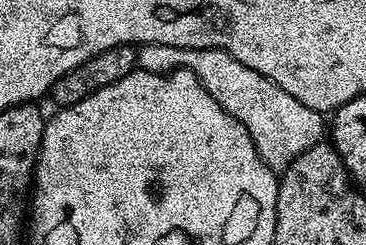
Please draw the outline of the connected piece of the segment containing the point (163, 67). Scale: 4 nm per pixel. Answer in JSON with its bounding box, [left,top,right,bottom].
[138,45,325,171]

